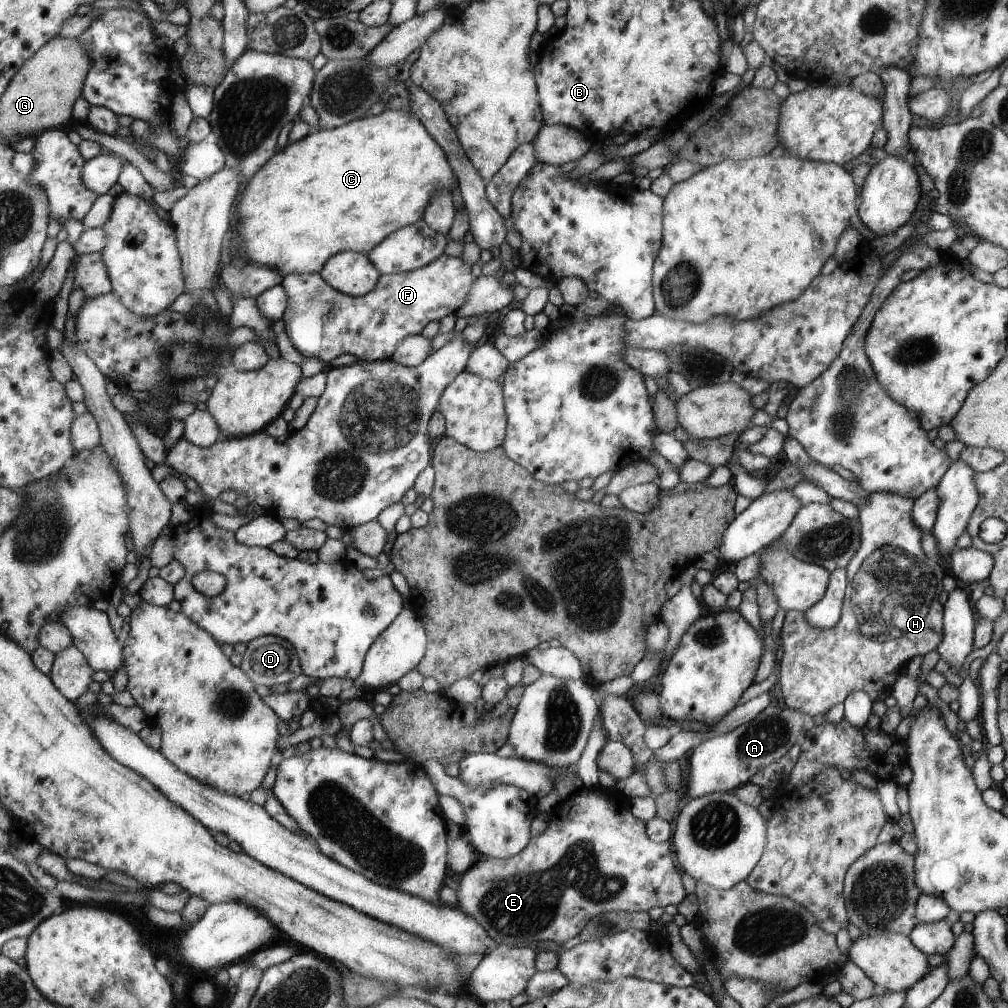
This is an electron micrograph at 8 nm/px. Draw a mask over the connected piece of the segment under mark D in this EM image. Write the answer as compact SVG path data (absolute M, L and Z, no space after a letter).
M262 635L247 644L241 669L256 684L280 686L302 673L301 662L289 640Z

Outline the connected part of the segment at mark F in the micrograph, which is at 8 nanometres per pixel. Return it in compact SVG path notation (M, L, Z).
M442 254L436 261L432 261L429 265L424 265L423 267L411 271L381 275L377 285L374 286L369 293L366 293L361 297L353 297L344 294L342 291L336 290L333 286L330 286L329 282L325 281L325 278L322 278L320 273L292 273L286 275L281 282L281 285L285 287L289 303L285 316L282 318L285 324L285 332L291 340L294 348L298 350L300 354L303 354L306 357L317 358L324 364L328 363L328 360L332 360L334 356L340 356L340 354L352 354L352 356L356 356L360 361L381 361L392 359L393 354L396 352L397 346L400 344L402 339L405 339L411 334L420 334L420 332L424 330L424 326L426 326L430 320L440 321L440 319L444 318L446 314L455 314L459 308L464 306L466 297L474 284L474 276L470 274L470 268L472 268L472 265L471 262L463 261L461 257L452 257Z

